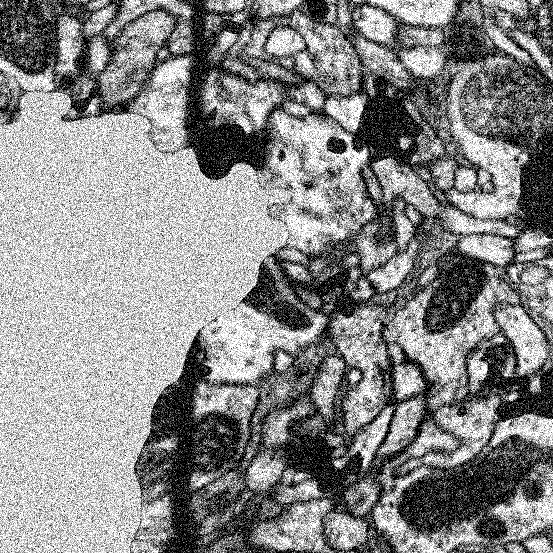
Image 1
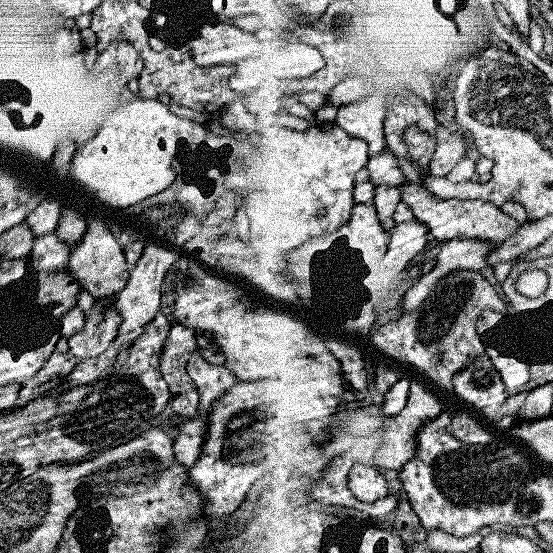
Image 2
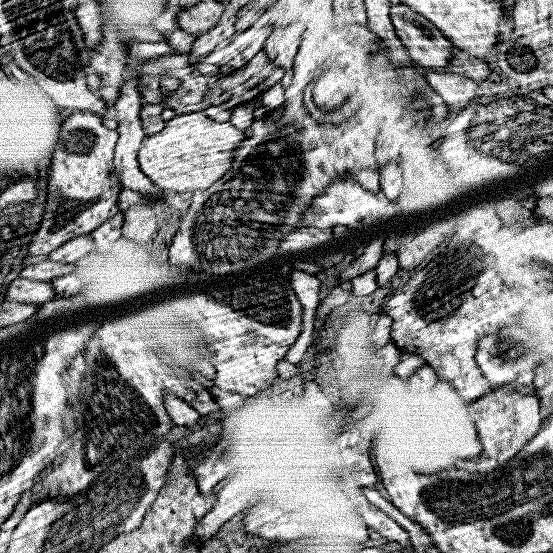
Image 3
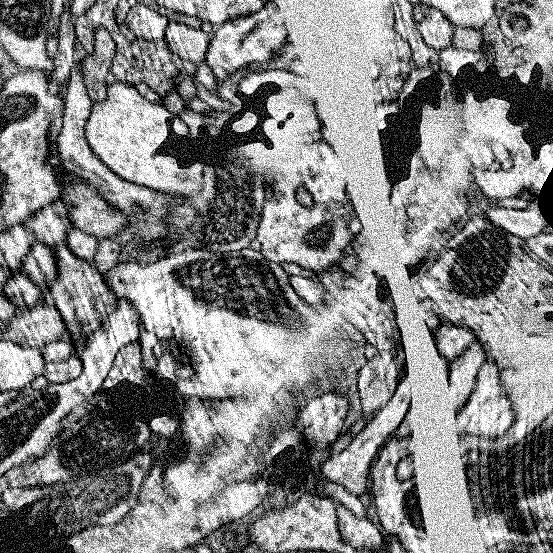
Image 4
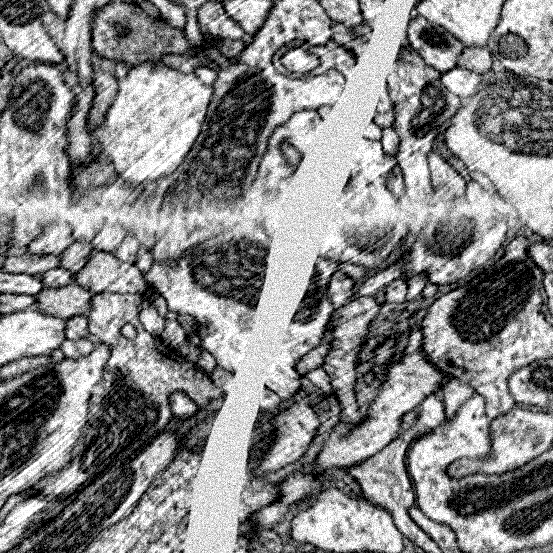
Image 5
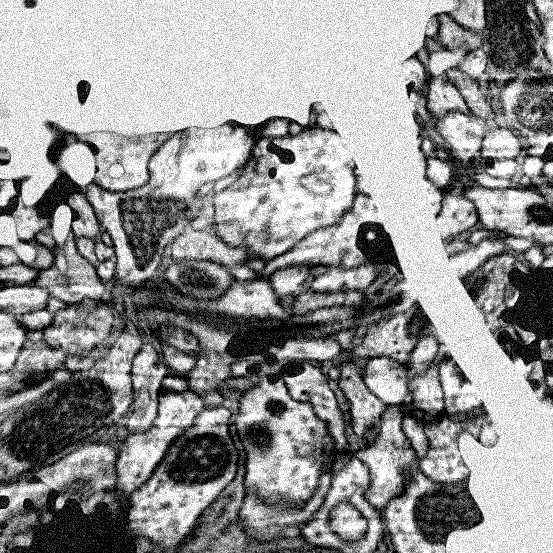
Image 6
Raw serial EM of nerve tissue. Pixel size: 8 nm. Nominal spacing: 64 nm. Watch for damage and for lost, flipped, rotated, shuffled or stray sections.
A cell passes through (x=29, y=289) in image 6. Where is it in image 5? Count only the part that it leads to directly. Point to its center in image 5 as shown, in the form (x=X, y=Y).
(x=72, y=300)

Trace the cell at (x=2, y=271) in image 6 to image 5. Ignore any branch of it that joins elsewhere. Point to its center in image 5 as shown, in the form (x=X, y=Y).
(x=59, y=277)

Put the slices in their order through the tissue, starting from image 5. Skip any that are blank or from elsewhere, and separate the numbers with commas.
5, 3, 4, 1, 2, 6

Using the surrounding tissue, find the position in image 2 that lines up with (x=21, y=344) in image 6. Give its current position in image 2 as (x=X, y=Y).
(x=45, y=353)

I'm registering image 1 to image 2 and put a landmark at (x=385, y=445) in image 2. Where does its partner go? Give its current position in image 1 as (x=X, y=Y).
(x=357, y=490)

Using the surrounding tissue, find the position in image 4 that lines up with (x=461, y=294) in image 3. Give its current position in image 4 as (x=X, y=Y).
(x=496, y=272)

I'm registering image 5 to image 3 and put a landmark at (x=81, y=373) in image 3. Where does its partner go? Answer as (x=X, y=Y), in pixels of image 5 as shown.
(x=96, y=395)

